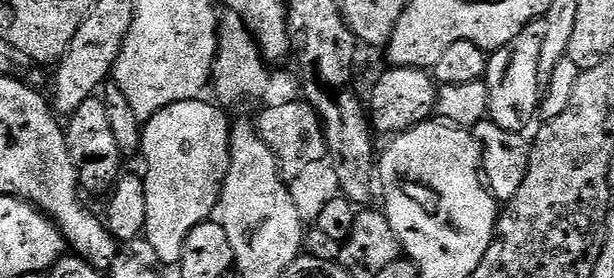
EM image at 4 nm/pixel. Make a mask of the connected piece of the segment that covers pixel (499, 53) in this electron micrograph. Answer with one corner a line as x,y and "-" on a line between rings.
544,18
533,20
507,46
497,49
489,57
489,65
485,71
485,85
489,91
489,114
488,119
495,122
495,126
503,126
503,130
524,133
525,127
539,116
543,85
539,82
539,50
543,50
543,38
547,38
547,22

